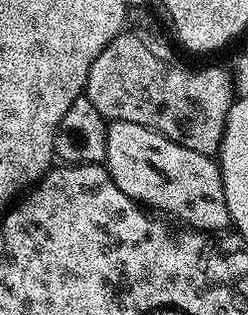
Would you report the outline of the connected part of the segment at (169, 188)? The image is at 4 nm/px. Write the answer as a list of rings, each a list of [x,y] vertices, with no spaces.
[[[127,120],[109,122],[107,125],[107,152],[103,163],[109,175],[119,184],[123,192],[142,207],[154,206],[173,218],[178,218],[185,228],[202,232],[225,232],[230,229],[229,209],[223,192],[220,165],[210,155],[191,152],[191,148],[183,148],[183,144],[175,144],[167,136],[157,130],[143,128],[143,124],[131,124]]]

